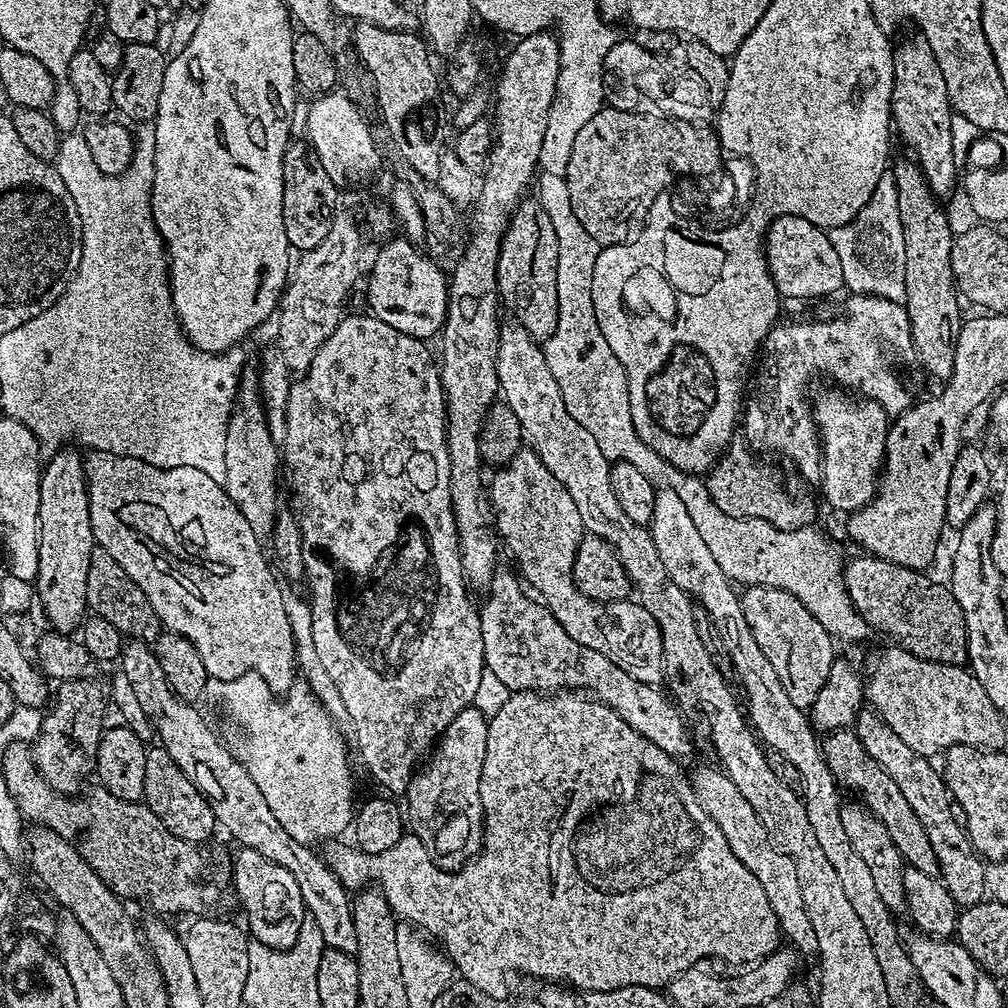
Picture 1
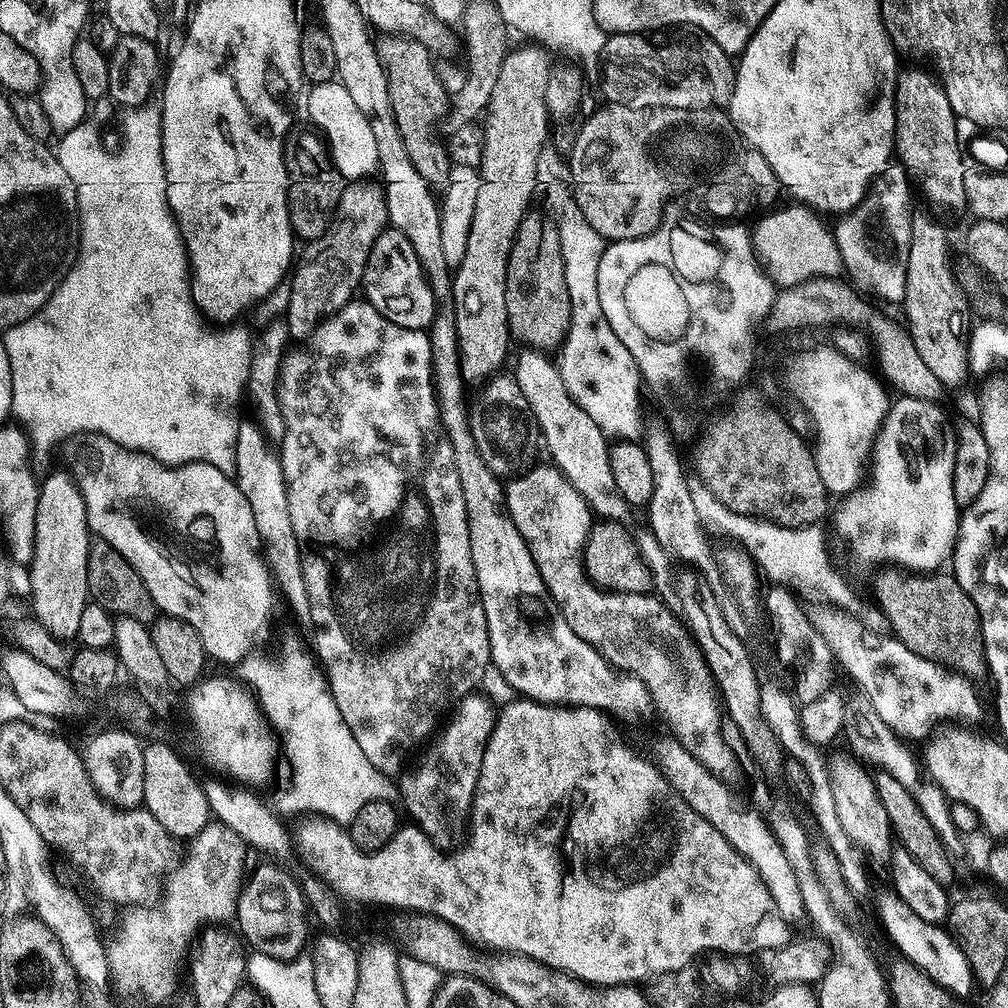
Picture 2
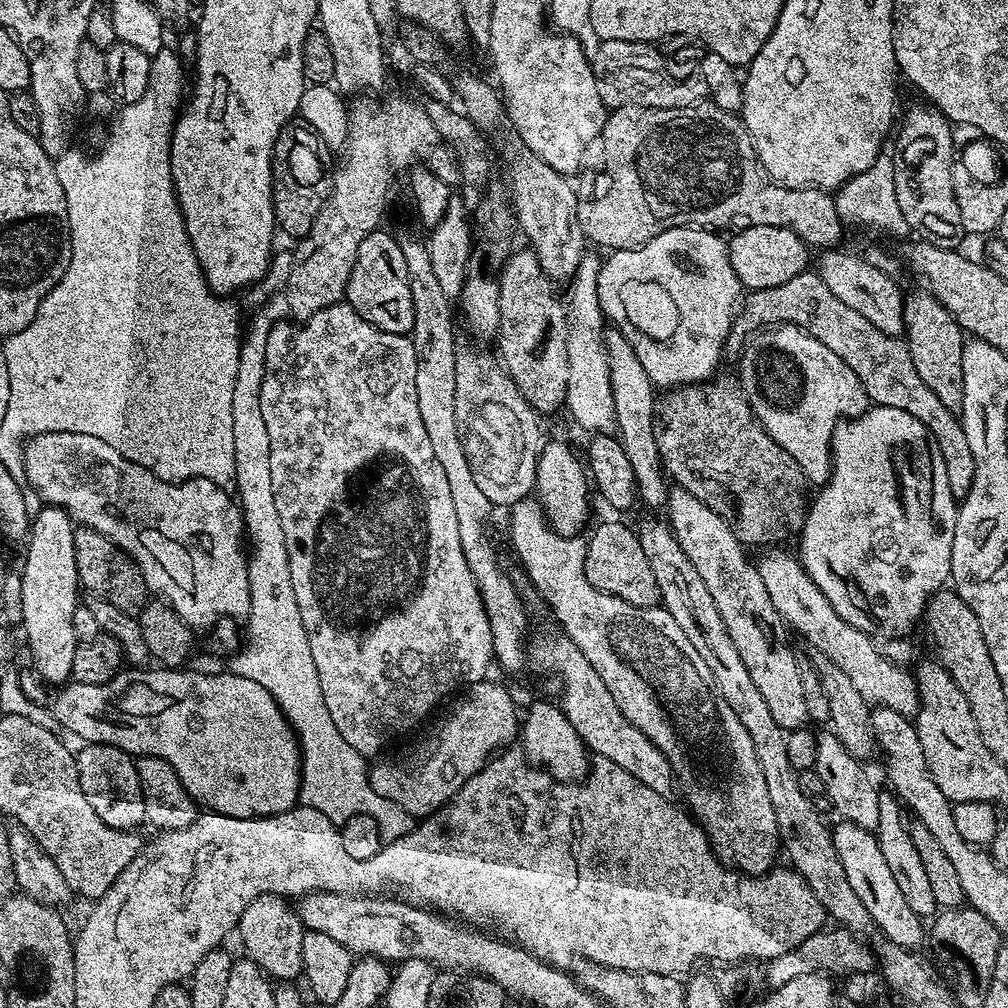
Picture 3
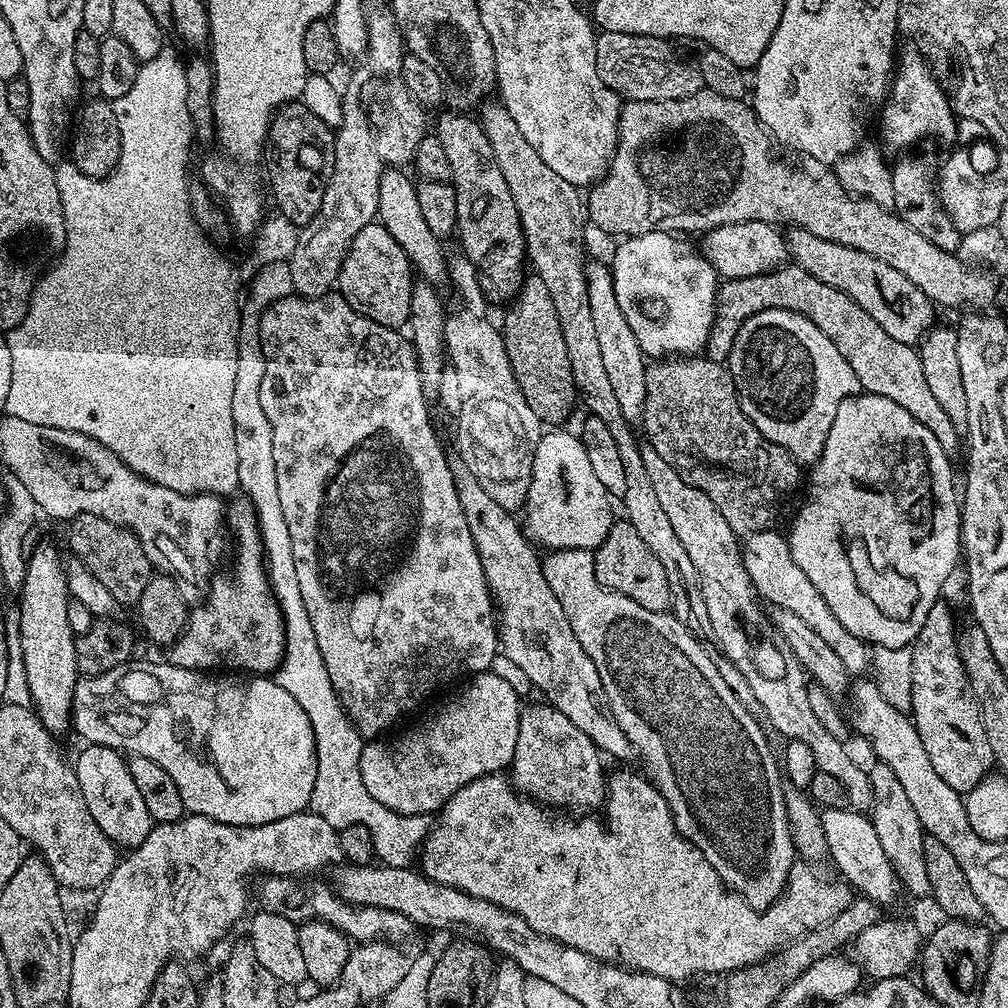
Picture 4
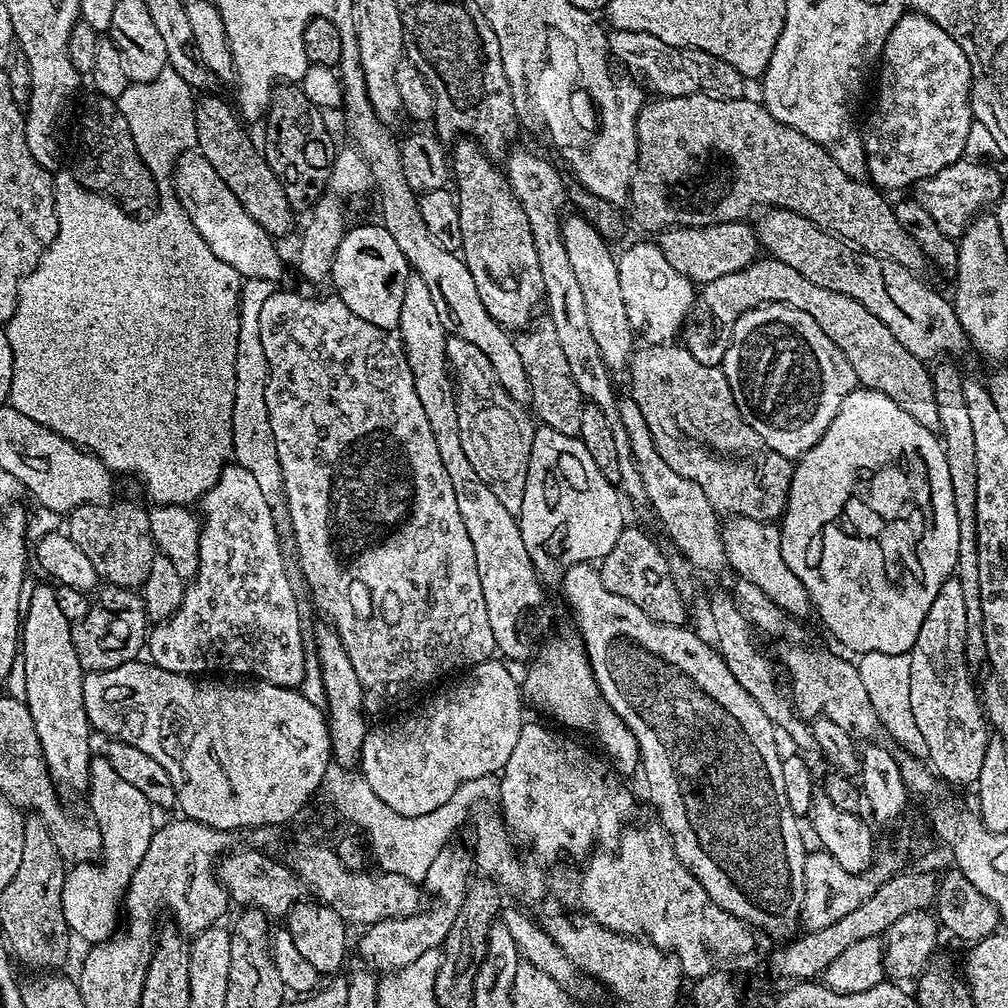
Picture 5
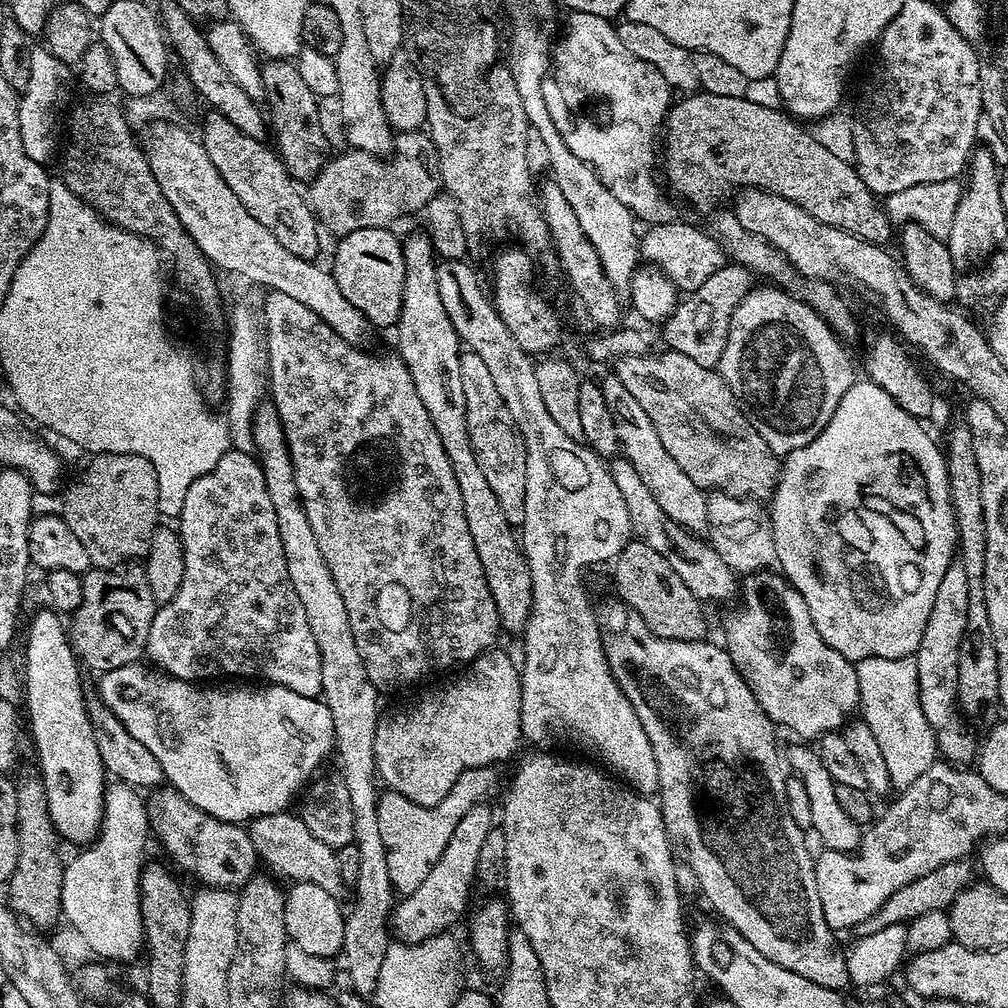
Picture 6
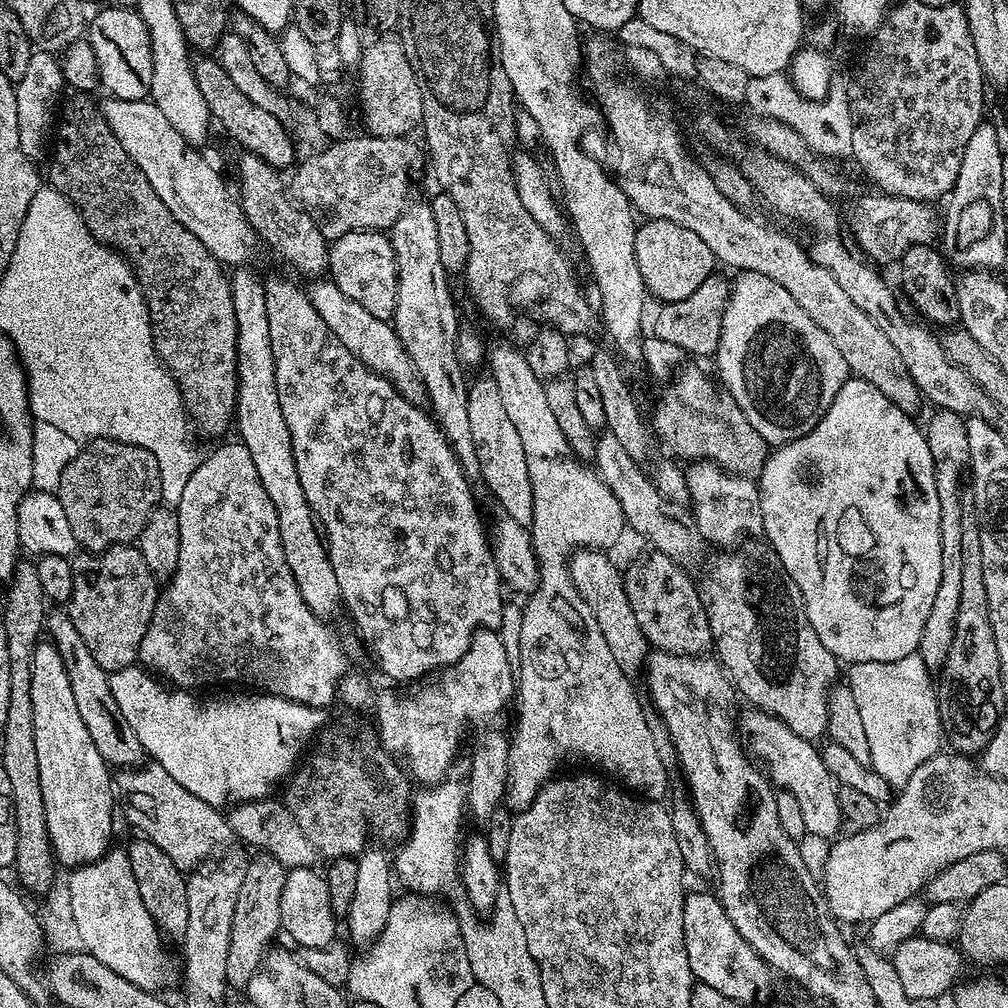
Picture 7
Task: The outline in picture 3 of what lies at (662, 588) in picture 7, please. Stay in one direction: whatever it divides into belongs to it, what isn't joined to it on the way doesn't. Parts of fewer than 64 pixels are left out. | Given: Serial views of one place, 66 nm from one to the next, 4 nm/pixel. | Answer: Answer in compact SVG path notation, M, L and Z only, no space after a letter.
M608 520L605 522L605 524L600 524L596 529L593 530L592 537L589 535L587 537L586 543L588 545L588 553L586 554L586 566L584 567L584 573L586 574L586 578L590 582L590 586L601 588L601 590L603 590L606 594L622 598L626 602L630 602L631 604L638 606L639 608L655 608L661 603L660 586L662 590L662 584L659 584L658 582L660 580L658 579L657 572L655 572L655 570L652 568L650 558L646 558L646 550L642 550L642 542L640 541L637 529L635 527L627 528L627 526L624 525L620 520Z

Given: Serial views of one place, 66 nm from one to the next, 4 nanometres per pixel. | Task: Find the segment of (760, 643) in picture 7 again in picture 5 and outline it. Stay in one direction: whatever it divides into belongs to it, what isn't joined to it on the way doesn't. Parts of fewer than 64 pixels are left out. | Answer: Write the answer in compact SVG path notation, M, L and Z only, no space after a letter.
M792 642L787 645L789 647L785 650L784 653L781 654L780 660L784 663L784 668L788 671L788 684L786 680L786 688L787 691L790 693L790 699L792 702L793 708L796 709L797 712L800 713L801 716L804 717L805 720L811 722L817 718L823 718L829 720L830 722L834 722L834 726L842 726L842 730L846 730L846 734L850 734L853 740L857 742L868 742L871 741L873 738L879 737L876 735L881 735L882 729L880 727L880 719L878 718L878 714L874 710L874 706L870 702L870 694L866 692L866 686L862 682L862 674L860 673L859 667L855 663L852 664L848 660L843 660L840 656L835 656L832 652L827 652L824 648L803 648L803 643L800 642Z

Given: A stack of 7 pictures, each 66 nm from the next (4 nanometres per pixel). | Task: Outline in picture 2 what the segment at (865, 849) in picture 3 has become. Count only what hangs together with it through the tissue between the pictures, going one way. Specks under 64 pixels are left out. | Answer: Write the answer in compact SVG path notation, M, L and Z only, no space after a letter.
M885 890L877 898L876 912L880 915L878 924L883 935L887 937L890 944L892 939L893 946L897 948L895 951L899 955L924 971L953 998L965 998L964 996L971 994L974 981L970 962L964 951L960 949L960 945L940 924L928 924L922 918L918 918L918 914L914 914L914 910L910 910L910 906L906 906L906 902L902 902L902 898L898 898L898 894L891 890Z

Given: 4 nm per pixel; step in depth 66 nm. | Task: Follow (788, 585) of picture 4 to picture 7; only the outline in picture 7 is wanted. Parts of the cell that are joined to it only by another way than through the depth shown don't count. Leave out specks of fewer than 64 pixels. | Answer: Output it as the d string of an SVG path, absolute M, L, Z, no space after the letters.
M710 460L687 465L688 500L692 504L694 527L705 541L721 544L724 550L739 545L747 532L763 533L764 523L760 513L760 490L755 479L738 476L713 464Z

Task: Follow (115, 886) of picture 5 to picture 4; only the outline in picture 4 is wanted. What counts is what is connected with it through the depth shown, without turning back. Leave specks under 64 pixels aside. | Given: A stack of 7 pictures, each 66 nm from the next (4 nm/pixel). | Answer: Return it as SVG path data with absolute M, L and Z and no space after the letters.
M88 744L84 748L74 762L74 769L90 814L117 847L124 850L139 847L146 840L154 821L142 792L130 775L127 759L117 749L100 744Z

